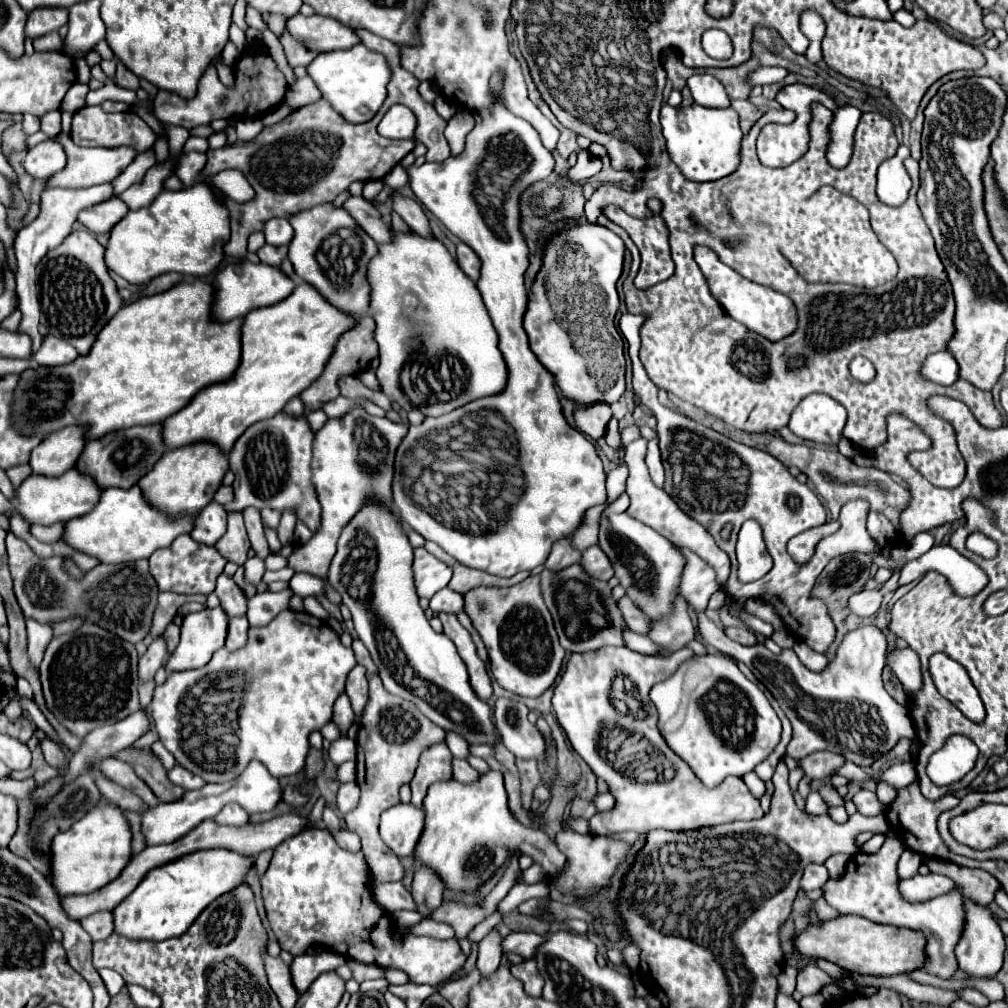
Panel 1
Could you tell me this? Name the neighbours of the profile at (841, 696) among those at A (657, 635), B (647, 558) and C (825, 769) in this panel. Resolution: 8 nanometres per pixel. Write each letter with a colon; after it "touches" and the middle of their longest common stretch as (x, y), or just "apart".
A: touches (697, 630)
B: touches (683, 571)
C: touches (825, 750)

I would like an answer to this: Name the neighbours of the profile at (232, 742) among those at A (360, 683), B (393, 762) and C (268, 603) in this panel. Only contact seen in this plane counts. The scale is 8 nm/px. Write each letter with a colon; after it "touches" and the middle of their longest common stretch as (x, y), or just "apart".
A: touches (346, 676)
B: touches (354, 654)
C: touches (271, 621)

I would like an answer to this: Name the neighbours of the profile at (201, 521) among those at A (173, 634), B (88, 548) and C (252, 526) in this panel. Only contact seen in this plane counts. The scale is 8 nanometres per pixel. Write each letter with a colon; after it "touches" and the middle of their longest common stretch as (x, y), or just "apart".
A: apart
B: touches (191, 527)
C: apart

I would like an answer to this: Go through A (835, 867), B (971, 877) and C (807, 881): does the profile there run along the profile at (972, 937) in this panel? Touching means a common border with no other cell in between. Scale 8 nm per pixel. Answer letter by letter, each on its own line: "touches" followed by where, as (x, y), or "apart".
A: apart
B: touches (975, 902)
C: apart

